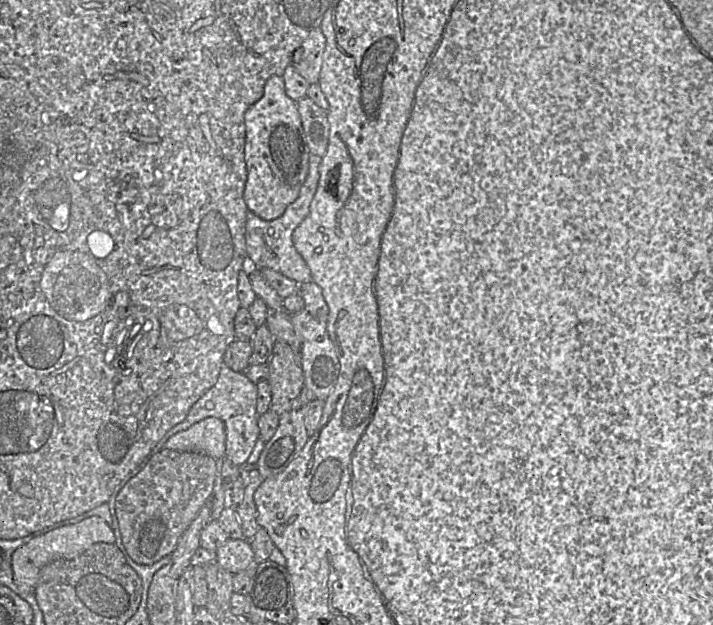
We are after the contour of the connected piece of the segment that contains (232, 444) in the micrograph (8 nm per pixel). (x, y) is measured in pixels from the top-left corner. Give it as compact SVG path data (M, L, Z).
M223 365L218 381L216 384L210 388L197 402L193 404L193 406L190 408L187 416L185 419L175 425L173 428L171 428L166 434L163 440L165 438L169 438L172 435L185 430L192 426L195 423L198 423L201 420L204 420L208 417L215 417L220 420L222 420L225 424L226 428L226 456L229 458L235 465L242 467L242 472L249 472L250 470L257 468L257 462L259 460L259 457L263 451L264 448L261 448L261 451L259 452L259 455L257 456L256 462L247 464L247 460L256 444L256 442L260 439L260 430L258 427L258 417L256 410L256 402L257 402L257 386L256 384L252 383L243 372L236 372L232 370L231 368L227 367L226 365Z

